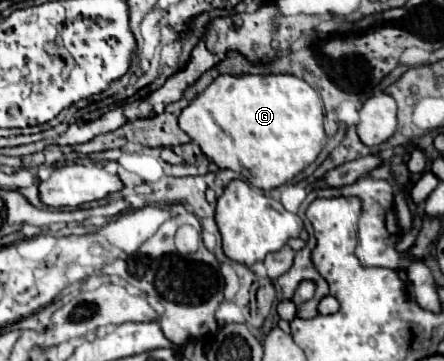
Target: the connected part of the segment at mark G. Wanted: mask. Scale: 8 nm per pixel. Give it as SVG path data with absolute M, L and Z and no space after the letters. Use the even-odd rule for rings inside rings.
M288 73L218 75L200 95L196 95L188 103L188 107L182 109L182 113L178 115L178 125L220 169L232 169L244 175L246 183L262 191L270 191L294 179L318 157L326 139L324 105L320 95L304 79L298 79Z

